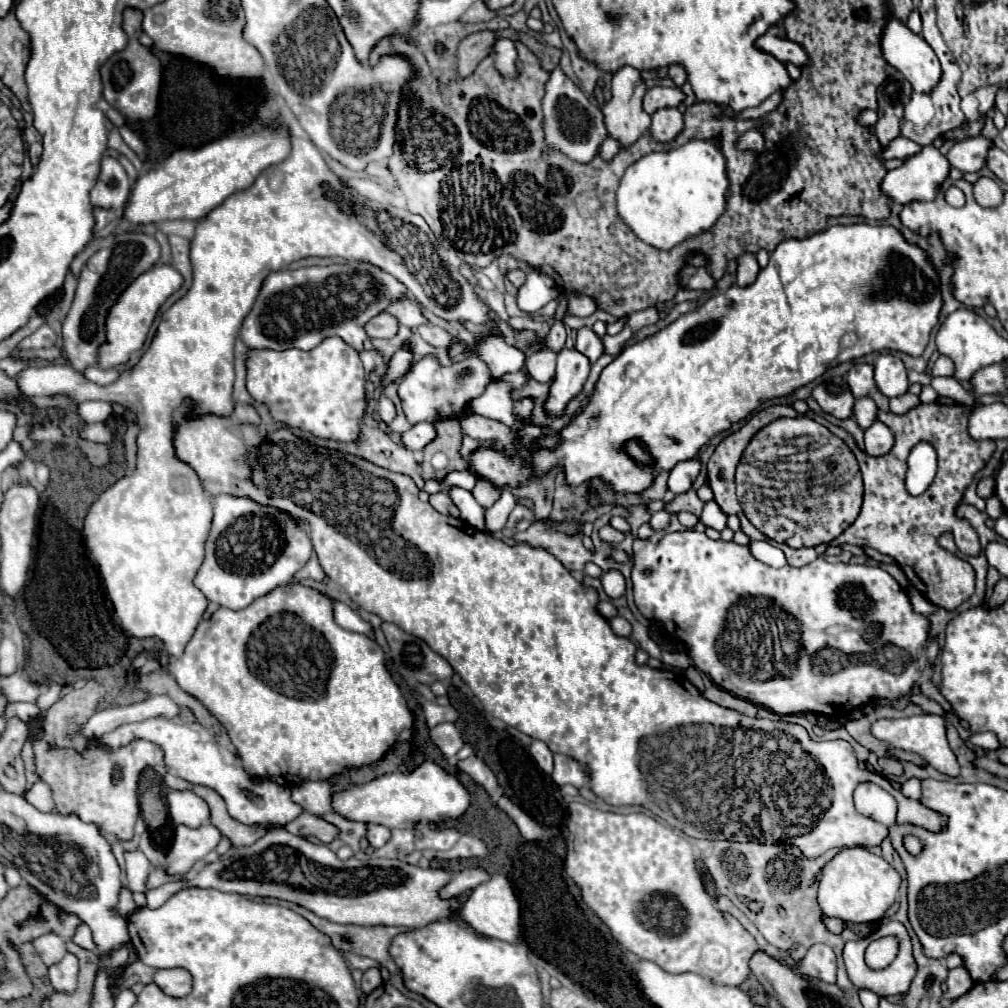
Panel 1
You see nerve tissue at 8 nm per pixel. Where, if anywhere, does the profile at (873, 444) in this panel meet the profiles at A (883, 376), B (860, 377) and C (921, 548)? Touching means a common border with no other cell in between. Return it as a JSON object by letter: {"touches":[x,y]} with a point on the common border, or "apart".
{"A":"apart","B":"apart","C":{"touches":[893,441]}}

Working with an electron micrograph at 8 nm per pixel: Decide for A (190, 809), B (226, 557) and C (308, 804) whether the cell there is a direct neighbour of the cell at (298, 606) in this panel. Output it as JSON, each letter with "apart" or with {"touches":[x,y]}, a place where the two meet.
{"A":"apart","B":{"touches":[255,599]},"C":{"touches":[308,780]}}

